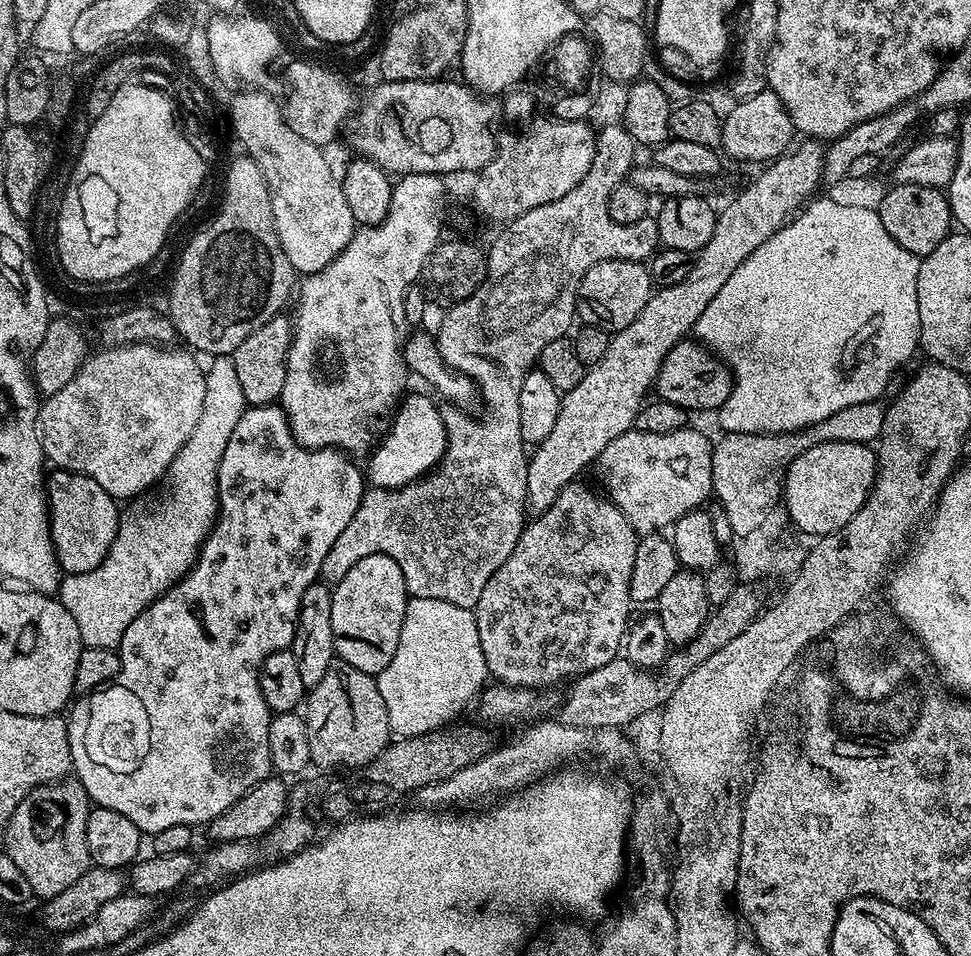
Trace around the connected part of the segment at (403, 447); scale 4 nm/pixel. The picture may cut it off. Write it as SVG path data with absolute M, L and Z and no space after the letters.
M408 394L401 399L400 406L396 409L396 414L392 418L392 424L389 426L388 432L371 453L370 459L372 461L369 462L368 468L366 464L366 476L371 487L405 488L407 484L420 479L421 476L425 476L427 472L431 472L439 464L448 445L448 439L446 438L441 409L439 407L436 409L435 402L437 403L437 401L431 395L428 396L411 396L411 394Z

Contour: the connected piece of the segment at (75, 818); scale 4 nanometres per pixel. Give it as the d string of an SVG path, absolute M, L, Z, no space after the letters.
M65 778L54 784L43 784L14 810L7 828L3 829L3 851L14 858L18 870L30 882L33 897L47 898L62 894L88 868L93 867L90 858L90 846L86 846L86 822L90 811L90 801L86 790L75 778Z

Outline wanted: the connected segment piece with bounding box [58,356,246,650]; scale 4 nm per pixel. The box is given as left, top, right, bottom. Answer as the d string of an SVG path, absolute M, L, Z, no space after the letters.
M217 356L209 364L212 365L207 365L204 378L206 402L202 406L202 418L198 418L194 434L190 434L167 470L168 489L164 496L158 497L149 508L123 513L120 529L106 558L94 566L94 570L86 570L86 574L65 575L61 579L58 599L74 617L85 648L119 649L122 634L126 634L126 626L130 626L130 622L134 622L142 610L150 607L167 588L175 586L191 570L200 554L200 547L208 537L208 531L216 523L216 514L220 511L218 466L222 462L222 450L226 450L226 442L230 442L230 434L234 426L238 426L238 418L242 418L246 405L231 356Z

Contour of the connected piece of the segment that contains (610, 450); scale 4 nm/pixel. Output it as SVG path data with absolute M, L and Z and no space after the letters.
M692 426L672 433L633 430L614 438L614 442L602 450L594 468L600 471L608 499L622 510L637 534L660 532L671 529L676 520L692 509L699 509L713 495L712 449L713 441Z

